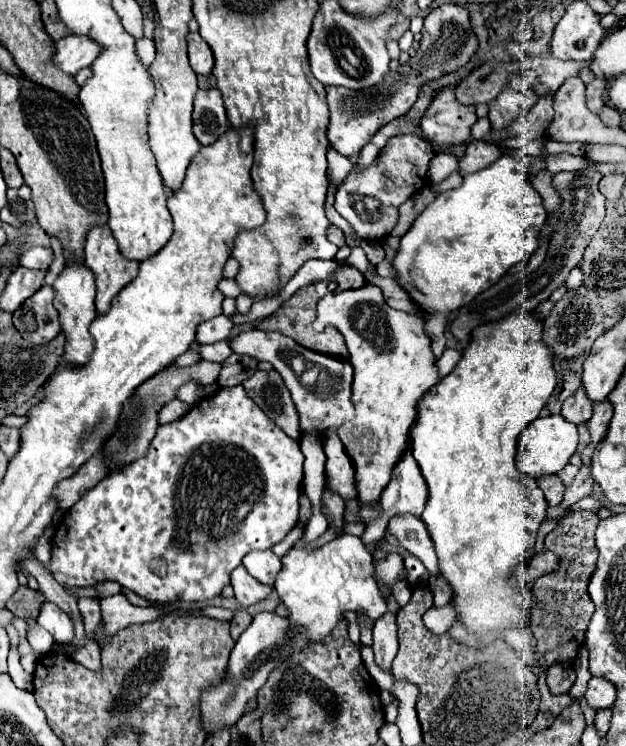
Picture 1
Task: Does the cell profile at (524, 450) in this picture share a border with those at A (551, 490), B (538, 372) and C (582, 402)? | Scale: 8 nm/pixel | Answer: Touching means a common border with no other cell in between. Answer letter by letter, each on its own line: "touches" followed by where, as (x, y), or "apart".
A: touches (546, 475)
B: touches (517, 449)
C: touches (567, 420)

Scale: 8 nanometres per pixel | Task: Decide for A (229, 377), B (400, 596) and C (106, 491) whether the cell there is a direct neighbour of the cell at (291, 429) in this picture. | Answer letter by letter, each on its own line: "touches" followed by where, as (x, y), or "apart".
A: touches (249, 377)
B: apart
C: touches (267, 416)

